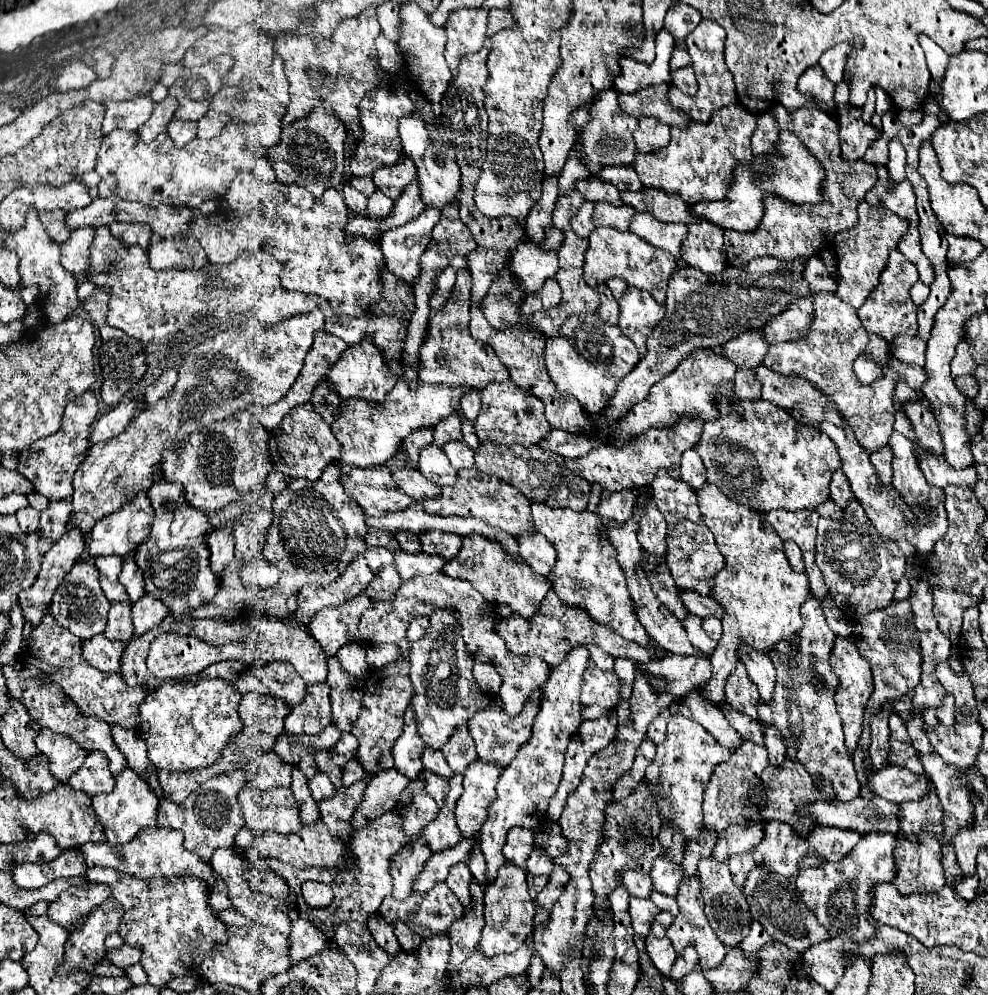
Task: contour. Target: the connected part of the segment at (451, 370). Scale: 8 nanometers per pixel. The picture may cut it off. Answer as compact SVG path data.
M459 271L451 297L443 305L427 327L427 337L421 345L419 357L419 379L425 383L441 383L447 387L473 387L483 389L489 383L503 383L509 379L507 369L497 359L495 351L487 343L479 343L469 333L469 307L471 307L471 275Z

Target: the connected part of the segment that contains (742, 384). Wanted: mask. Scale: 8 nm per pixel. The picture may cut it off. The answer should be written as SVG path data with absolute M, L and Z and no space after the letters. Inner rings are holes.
M737 369L735 375L741 375L745 379L733 379L735 387L735 397L737 399L743 400L753 400L757 401L761 399L761 385L757 379L753 379L753 371L751 369Z

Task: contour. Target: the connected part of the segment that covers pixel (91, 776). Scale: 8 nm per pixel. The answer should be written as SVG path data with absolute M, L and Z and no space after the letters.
M91 751L87 753L87 759L67 783L75 789L85 791L87 795L97 795L97 793L109 793L115 785L115 779L109 771L109 761L103 755L103 751Z

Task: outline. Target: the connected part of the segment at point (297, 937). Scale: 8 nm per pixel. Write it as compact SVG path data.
M301 917L297 921L293 921L293 929L291 929L289 939L291 939L289 959L293 963L309 959L327 947L325 933L321 933L311 921L301 919Z

